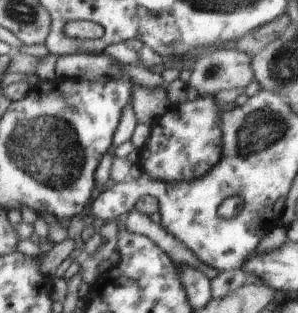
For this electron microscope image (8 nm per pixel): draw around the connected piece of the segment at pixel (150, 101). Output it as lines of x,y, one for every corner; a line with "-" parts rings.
130,80
132,84
131,103
138,123
152,126
158,122
162,114
166,114
171,106
168,96
166,96
166,86
160,86
156,90
148,90
144,86
138,86

